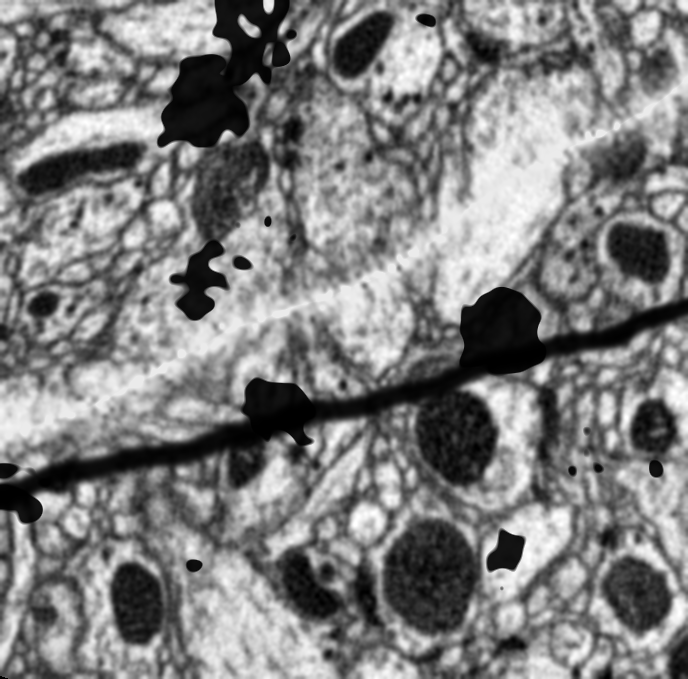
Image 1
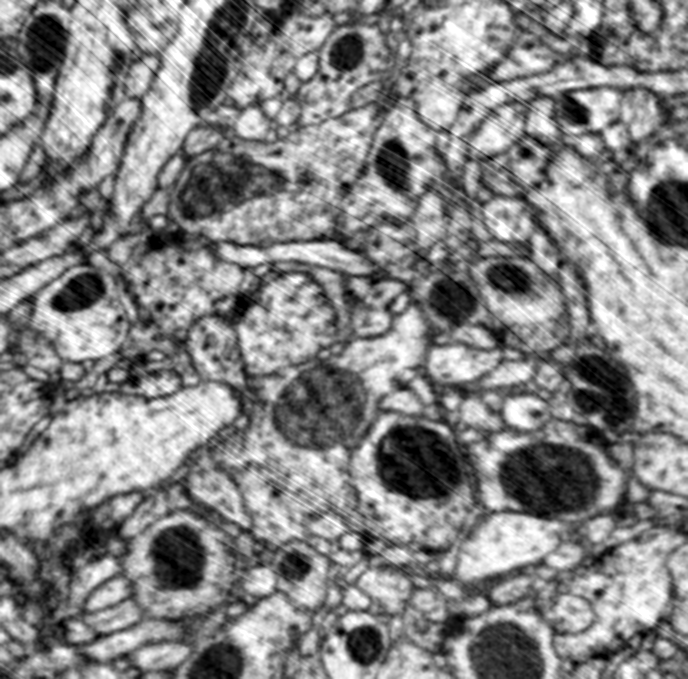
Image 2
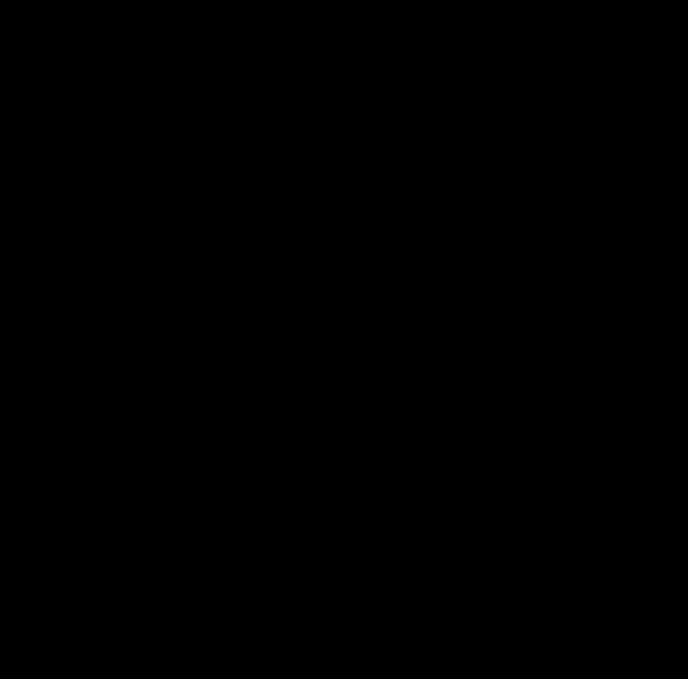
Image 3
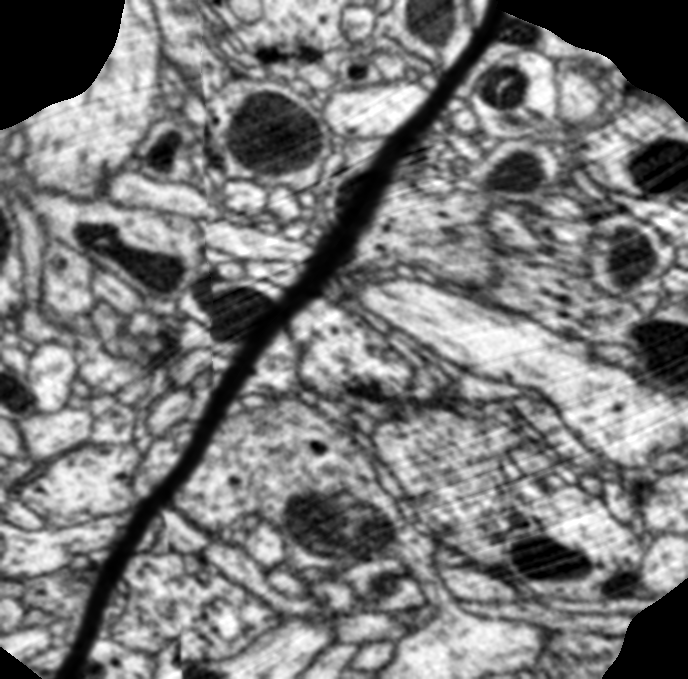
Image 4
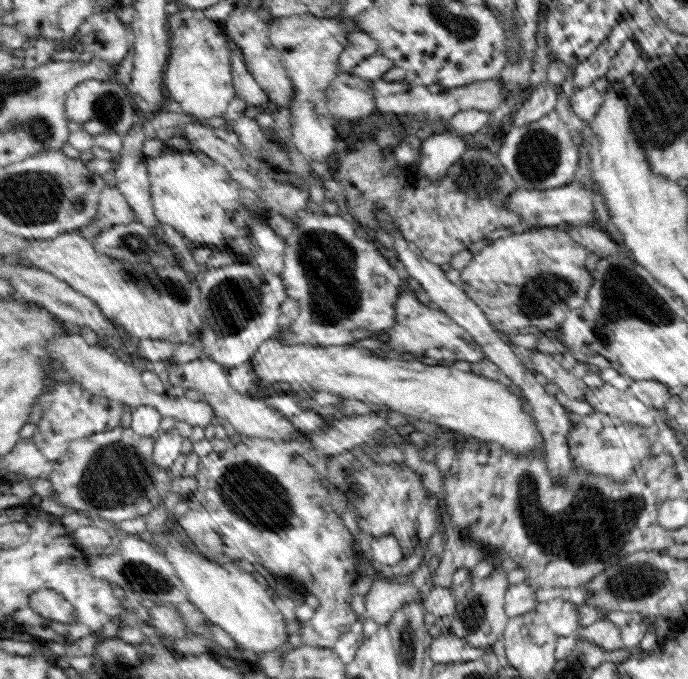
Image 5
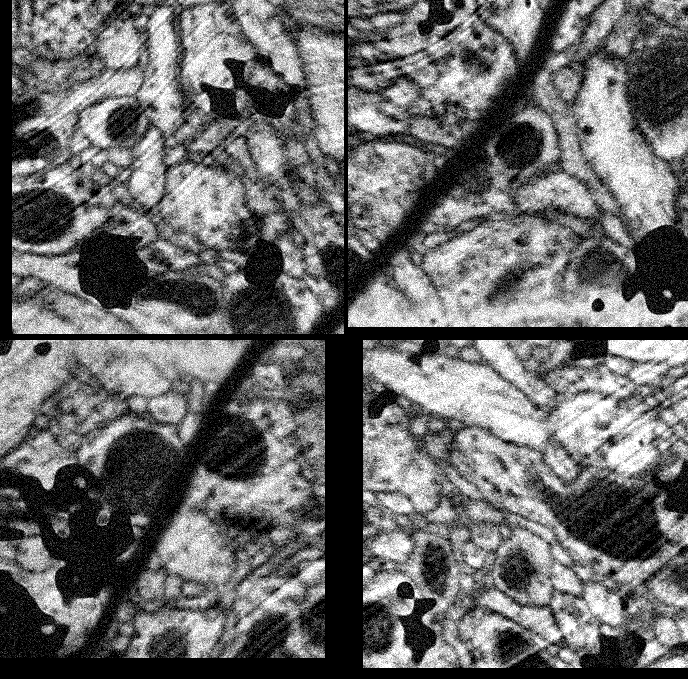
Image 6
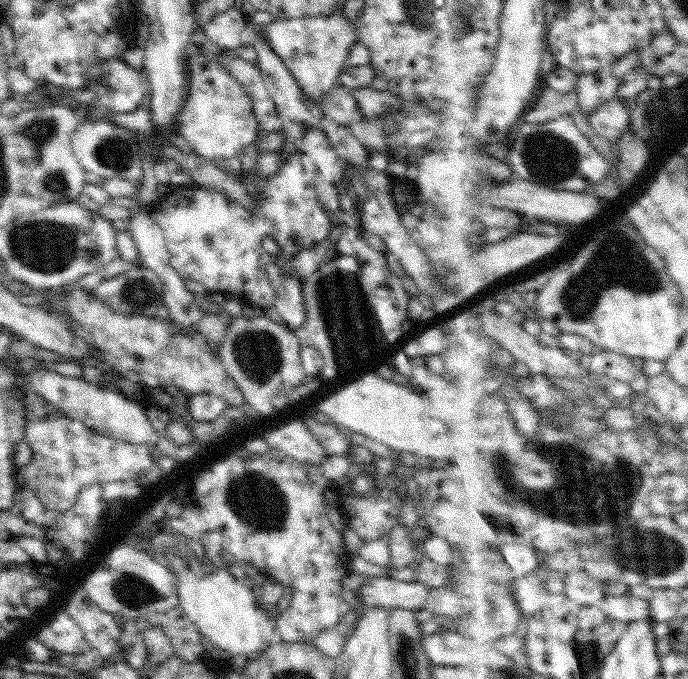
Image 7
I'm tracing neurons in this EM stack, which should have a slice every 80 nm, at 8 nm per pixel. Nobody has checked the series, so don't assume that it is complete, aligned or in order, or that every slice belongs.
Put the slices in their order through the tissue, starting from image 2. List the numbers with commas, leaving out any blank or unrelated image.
2, 1, 4, 6, 5, 7

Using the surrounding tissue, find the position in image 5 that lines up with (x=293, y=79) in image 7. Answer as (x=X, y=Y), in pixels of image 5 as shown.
(x=285, y=70)

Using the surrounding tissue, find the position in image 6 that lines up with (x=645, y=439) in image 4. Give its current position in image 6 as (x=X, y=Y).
(x=638, y=435)

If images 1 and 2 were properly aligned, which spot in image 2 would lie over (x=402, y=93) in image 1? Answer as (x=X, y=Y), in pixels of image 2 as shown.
(x=106, y=337)

